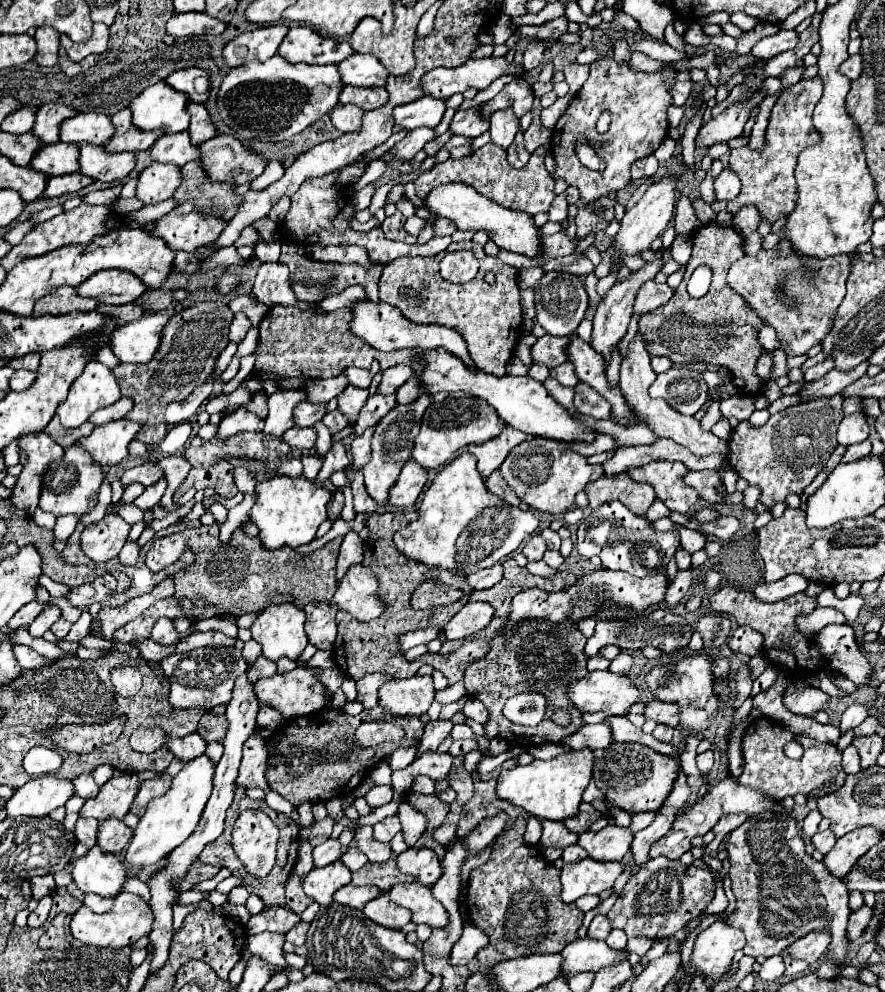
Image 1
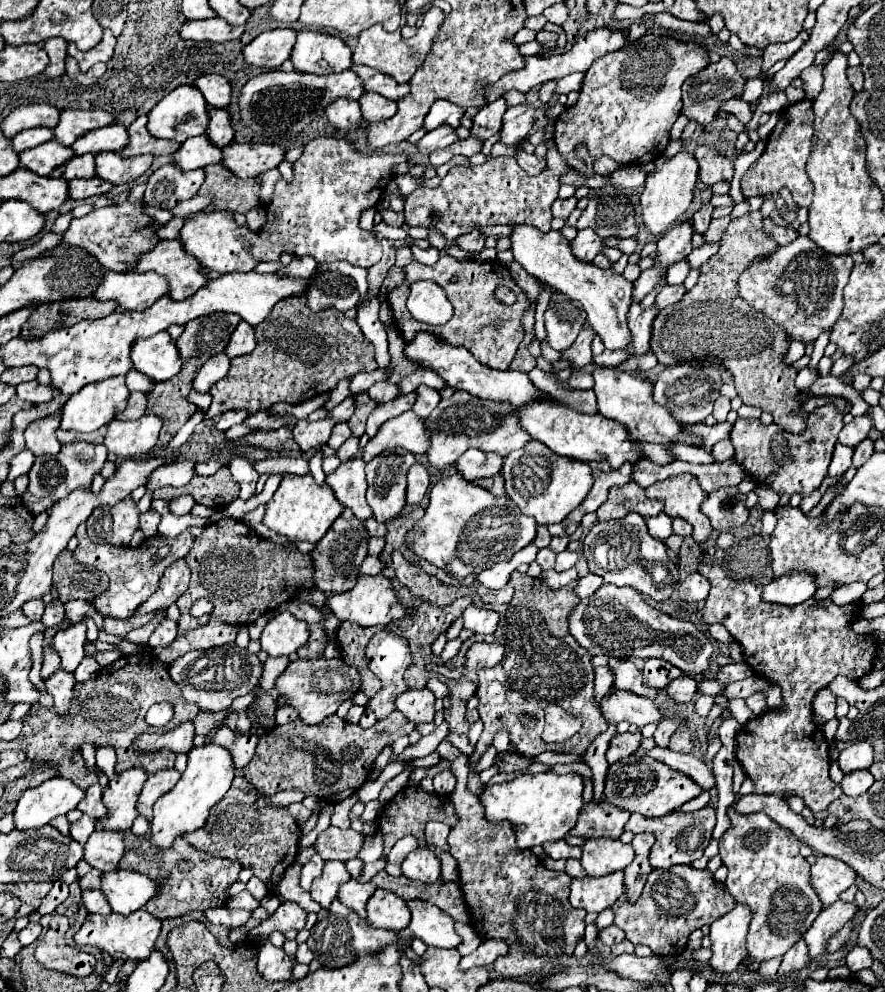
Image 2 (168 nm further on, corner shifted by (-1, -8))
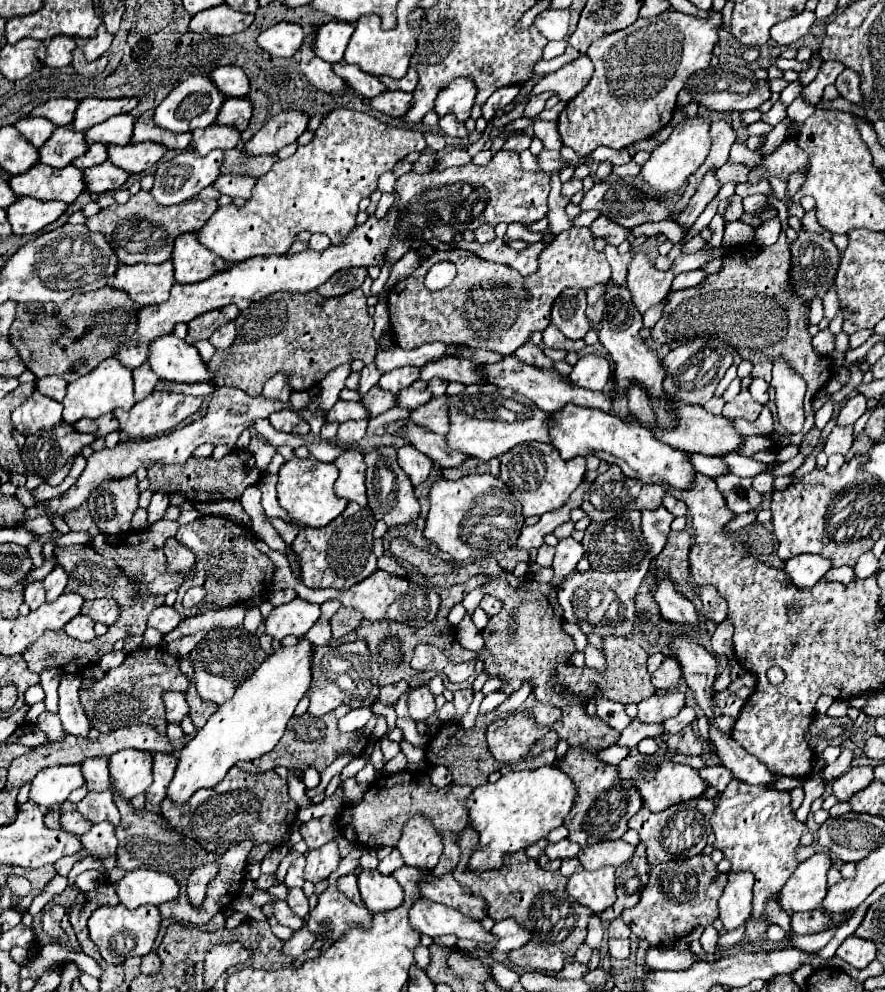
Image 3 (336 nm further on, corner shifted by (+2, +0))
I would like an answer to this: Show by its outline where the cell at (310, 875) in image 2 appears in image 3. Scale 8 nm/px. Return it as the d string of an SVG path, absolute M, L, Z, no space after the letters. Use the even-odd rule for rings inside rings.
M300 855L300 857L292 863L292 867L288 869L288 873L286 873L286 887L292 889L292 887L302 887L302 885L304 885L304 877L302 877L304 865L306 865L306 857Z

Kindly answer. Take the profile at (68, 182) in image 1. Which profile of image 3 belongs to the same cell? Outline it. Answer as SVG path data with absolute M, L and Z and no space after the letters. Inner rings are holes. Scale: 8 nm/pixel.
M110 161L84 169L84 179L88 181L88 191L92 191L92 193L116 191L128 181L128 177L130 177L130 173L126 173L120 167L114 167Z

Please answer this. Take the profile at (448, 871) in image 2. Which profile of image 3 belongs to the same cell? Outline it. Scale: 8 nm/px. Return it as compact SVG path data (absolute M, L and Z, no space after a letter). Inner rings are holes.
M400 771L394 775L382 775L368 787L368 791L364 793L360 803L344 809L344 813L338 819L338 827L340 829L352 827L352 831L356 833L356 841L362 847L368 847L368 849L378 849L378 847L386 847L386 845L394 847L400 837L400 829L402 829L404 821L416 813L424 813L426 817L430 817L436 823L436 829L438 829L438 833L442 833L442 839L444 839L444 853L440 857L440 863L434 867L434 873L448 875L456 869L456 865L460 861L460 847L458 847L456 835L460 831L464 831L464 827L468 825L466 809L468 793L472 793L470 785L462 787L456 783L450 783L448 787L438 789L430 783L430 777L426 773Z

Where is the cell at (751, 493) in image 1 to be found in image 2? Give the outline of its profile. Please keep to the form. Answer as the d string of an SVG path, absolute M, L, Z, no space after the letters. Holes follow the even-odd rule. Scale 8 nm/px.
M757 485L755 487L755 493L757 493L757 497L759 497L759 507L763 509L763 511L773 511L775 509L775 505L777 505L777 501L779 501L779 495L777 493L773 493L769 487L765 487L765 485Z

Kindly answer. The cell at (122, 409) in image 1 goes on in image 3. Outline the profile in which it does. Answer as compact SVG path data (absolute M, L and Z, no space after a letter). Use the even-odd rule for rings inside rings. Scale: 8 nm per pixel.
M144 363L144 365L136 367L134 369L134 391L136 391L136 399L142 401L144 397L148 397L154 391L156 381L158 381L158 377L152 371L150 363Z

